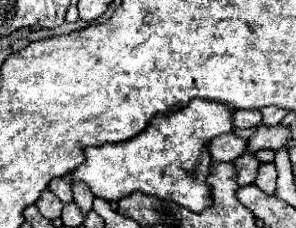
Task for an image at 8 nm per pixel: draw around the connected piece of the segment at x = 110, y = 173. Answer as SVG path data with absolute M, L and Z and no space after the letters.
M195 98L179 112L155 116L149 128L129 142L85 148L85 162L73 170L71 178L75 182L85 182L97 198L109 202L121 200L137 190L183 206L191 212L201 212L203 208L213 206L211 186L207 184L211 168L209 144L213 138L233 130L231 120L231 106Z

